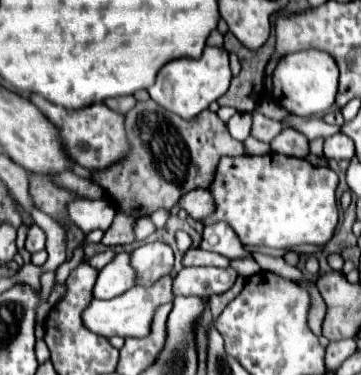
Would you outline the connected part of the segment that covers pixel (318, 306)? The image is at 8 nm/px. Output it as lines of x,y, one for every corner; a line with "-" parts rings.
299,283
299,285
308,290
311,297
312,303
308,314
308,325
314,334
321,336
322,324
326,315
326,304
315,284

